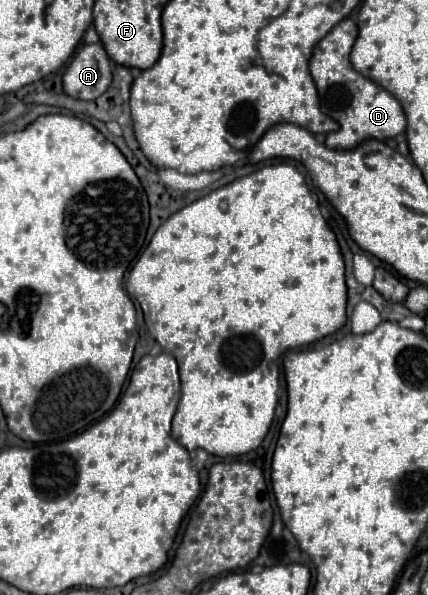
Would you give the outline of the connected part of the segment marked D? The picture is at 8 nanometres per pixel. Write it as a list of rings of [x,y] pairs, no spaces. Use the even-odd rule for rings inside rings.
[[[347,18],[347,20],[339,22],[313,48],[313,56],[309,60],[309,72],[311,72],[317,92],[319,92],[321,112],[331,116],[339,124],[337,132],[327,134],[327,140],[325,140],[327,148],[349,150],[369,138],[387,140],[387,138],[393,138],[393,136],[405,132],[405,126],[407,126],[407,118],[405,118],[401,104],[387,90],[379,88],[379,84],[371,82],[369,78],[365,78],[353,70],[353,66],[349,62],[349,54],[351,54],[357,34],[359,34],[359,30],[353,20]]]

